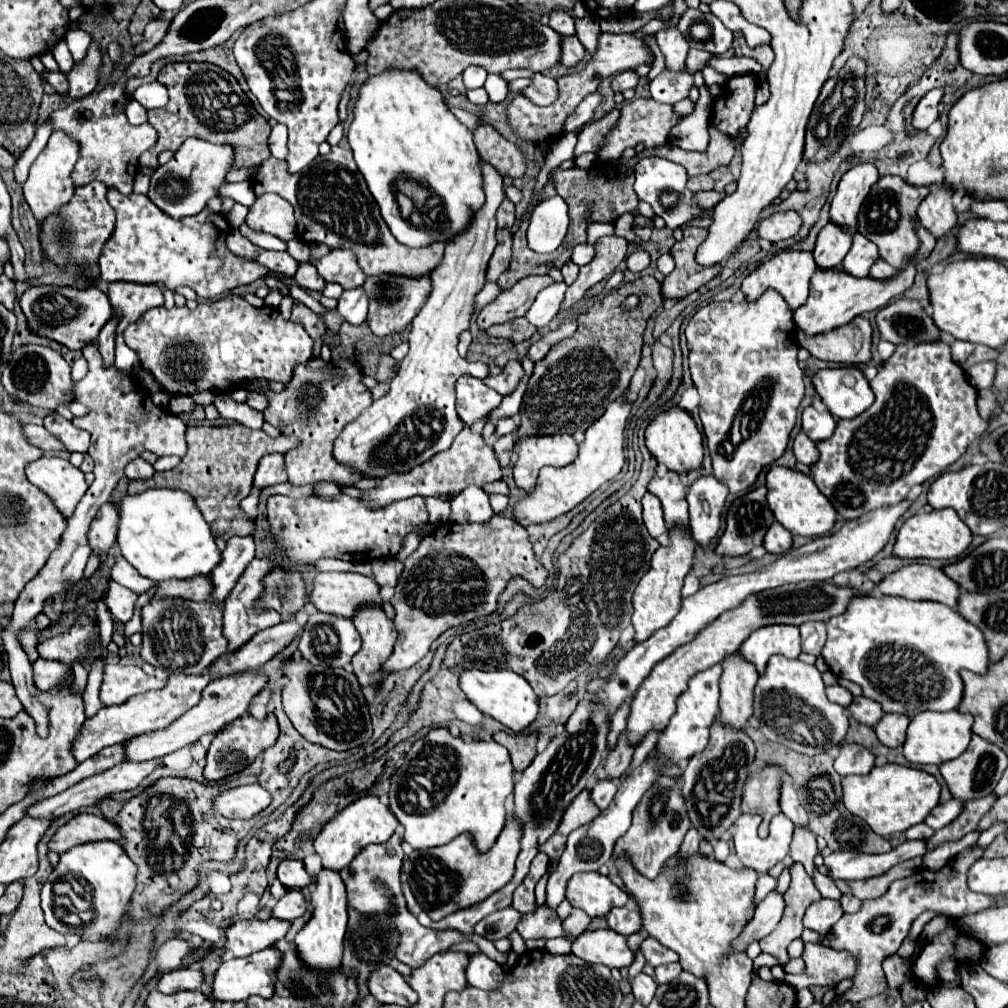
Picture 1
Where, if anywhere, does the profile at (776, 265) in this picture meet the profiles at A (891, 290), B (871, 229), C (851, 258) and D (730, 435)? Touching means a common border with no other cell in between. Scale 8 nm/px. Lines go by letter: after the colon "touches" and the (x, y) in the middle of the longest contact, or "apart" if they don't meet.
A: touches (808, 292)
B: apart
C: apart
D: touches (777, 293)

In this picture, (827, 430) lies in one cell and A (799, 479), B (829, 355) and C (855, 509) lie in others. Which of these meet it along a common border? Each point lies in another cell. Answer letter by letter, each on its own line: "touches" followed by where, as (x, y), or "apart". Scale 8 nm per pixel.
A: apart
B: apart
C: touches (832, 435)

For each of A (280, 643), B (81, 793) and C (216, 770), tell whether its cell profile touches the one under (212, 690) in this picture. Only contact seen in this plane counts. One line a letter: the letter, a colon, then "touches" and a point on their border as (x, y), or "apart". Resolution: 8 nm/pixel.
A: touches (235, 673)
B: touches (143, 761)
C: touches (231, 722)

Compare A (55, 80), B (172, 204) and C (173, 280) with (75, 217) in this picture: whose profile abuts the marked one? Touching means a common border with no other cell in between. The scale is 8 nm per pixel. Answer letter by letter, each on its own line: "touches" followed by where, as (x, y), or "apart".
A: apart
B: apart
C: touches (114, 226)

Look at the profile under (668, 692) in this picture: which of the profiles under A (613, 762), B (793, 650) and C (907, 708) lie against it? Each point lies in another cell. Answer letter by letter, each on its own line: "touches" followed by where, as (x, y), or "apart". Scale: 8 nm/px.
A: touches (628, 741)
B: touches (762, 627)
C: touches (846, 609)

